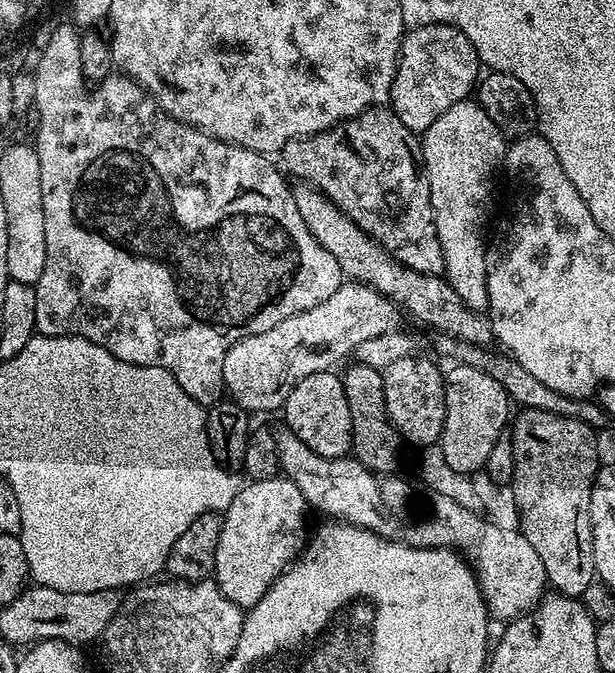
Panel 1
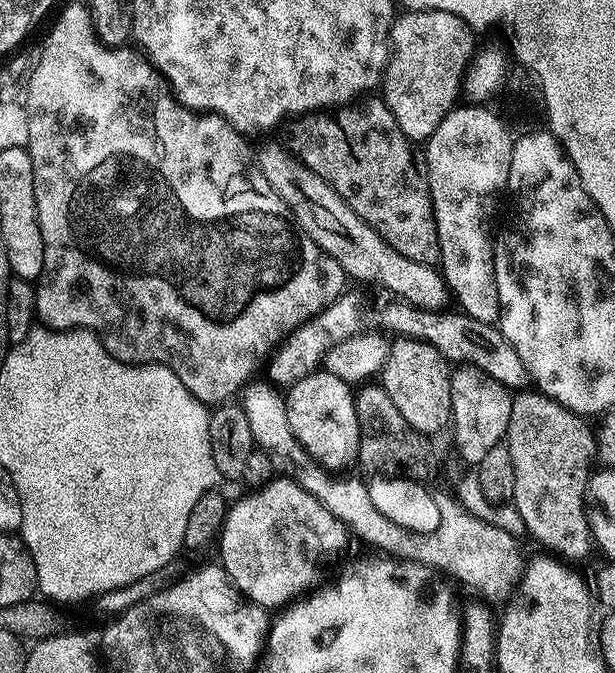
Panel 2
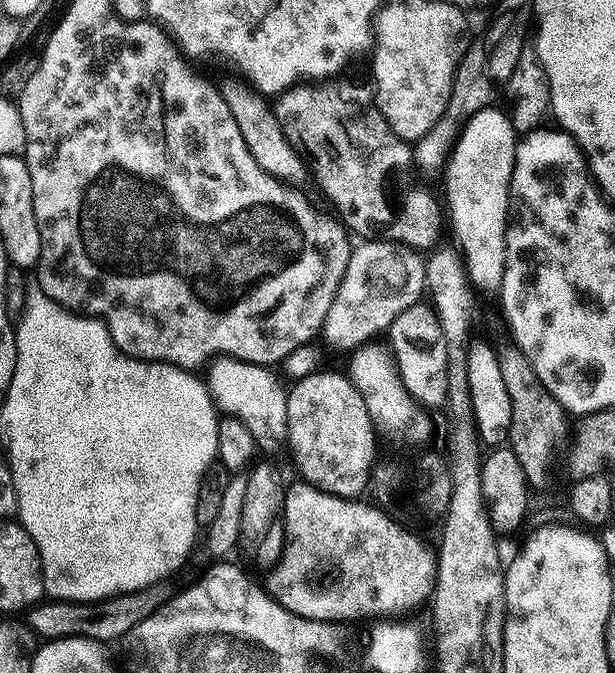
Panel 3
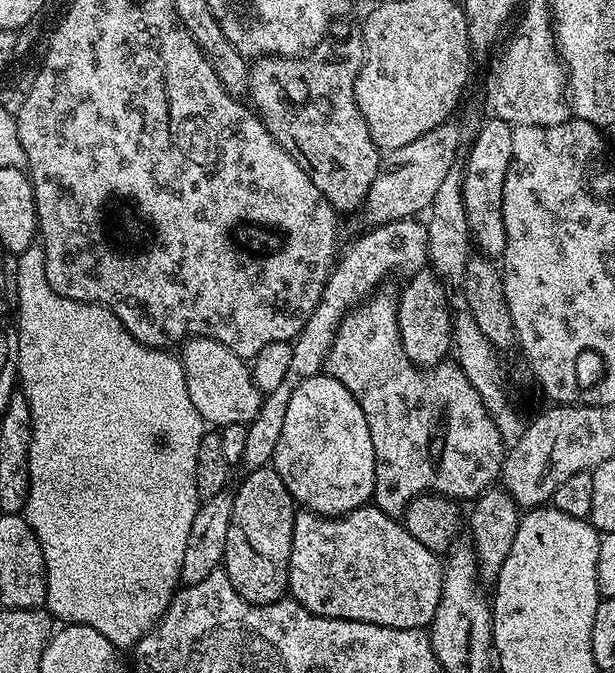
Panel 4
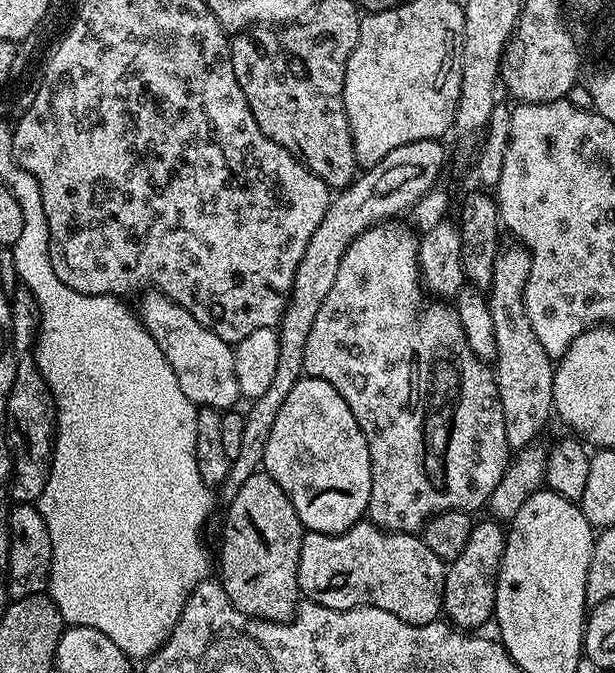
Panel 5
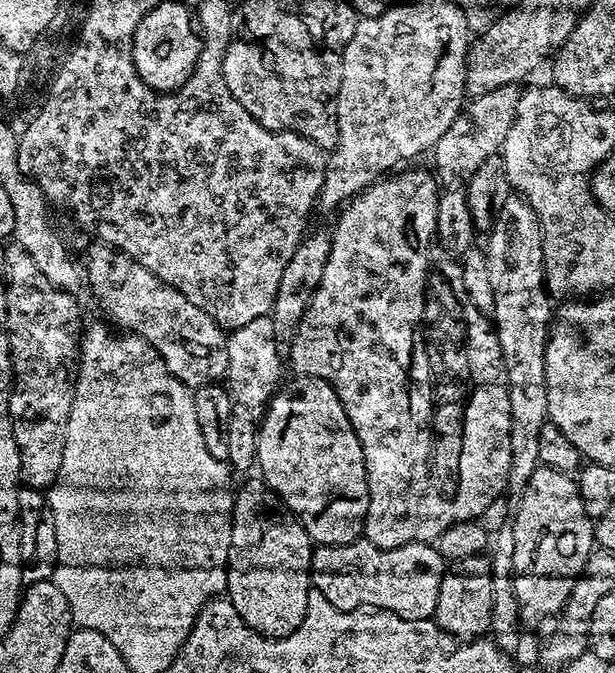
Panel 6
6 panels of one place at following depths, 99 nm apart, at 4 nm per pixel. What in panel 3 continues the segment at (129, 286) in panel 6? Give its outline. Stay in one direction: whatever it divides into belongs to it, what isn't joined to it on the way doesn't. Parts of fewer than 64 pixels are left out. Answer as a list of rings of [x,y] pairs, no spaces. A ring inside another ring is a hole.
[[[220,356],[207,365],[206,383],[212,403],[224,416],[242,421],[256,440],[257,449],[272,452],[288,434],[288,394],[281,377],[271,367]]]

